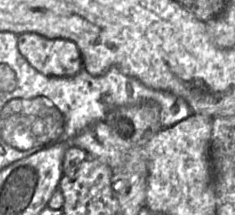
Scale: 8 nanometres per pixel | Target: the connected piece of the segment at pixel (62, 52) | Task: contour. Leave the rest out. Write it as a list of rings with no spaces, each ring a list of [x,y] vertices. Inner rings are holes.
[[[28,32],[18,35],[17,47],[27,62],[45,76],[72,77],[84,68],[78,46],[68,39],[50,39],[37,33]]]

